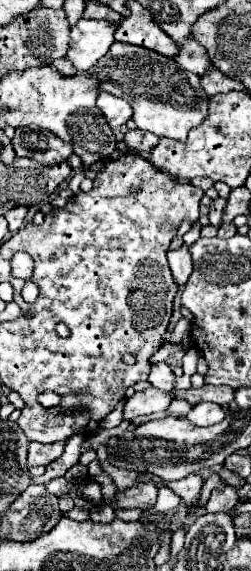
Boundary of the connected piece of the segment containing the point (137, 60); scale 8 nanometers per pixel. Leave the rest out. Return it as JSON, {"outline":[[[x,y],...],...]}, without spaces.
{"outline":[[[114,42],[110,50],[90,68],[90,74],[98,78],[98,90],[130,102],[134,110],[134,124],[156,136],[166,136],[184,142],[188,132],[206,118],[206,92],[202,90],[198,76],[182,70],[172,58],[156,54],[134,44]]]}

